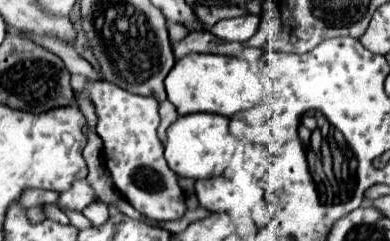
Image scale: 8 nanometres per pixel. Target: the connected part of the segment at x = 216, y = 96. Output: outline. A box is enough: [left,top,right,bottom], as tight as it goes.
[165,54,263,118]

